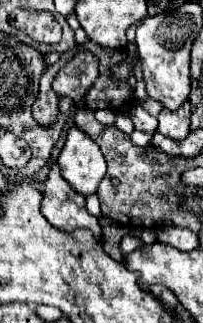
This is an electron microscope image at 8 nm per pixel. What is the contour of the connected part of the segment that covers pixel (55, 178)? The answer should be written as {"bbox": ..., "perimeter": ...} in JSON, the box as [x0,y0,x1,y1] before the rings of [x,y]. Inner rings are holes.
{"bbox":[41,162,101,240],"perimeter":[[[57,162],[51,164],[49,178],[41,200],[41,214],[59,230],[73,232],[77,228],[89,228],[97,240],[101,240],[101,226],[95,216],[85,208],[85,196],[77,194],[61,176]]]}

